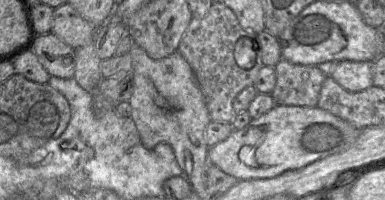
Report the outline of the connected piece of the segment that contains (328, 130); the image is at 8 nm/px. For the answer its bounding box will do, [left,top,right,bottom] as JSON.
[209,105,361,180]

